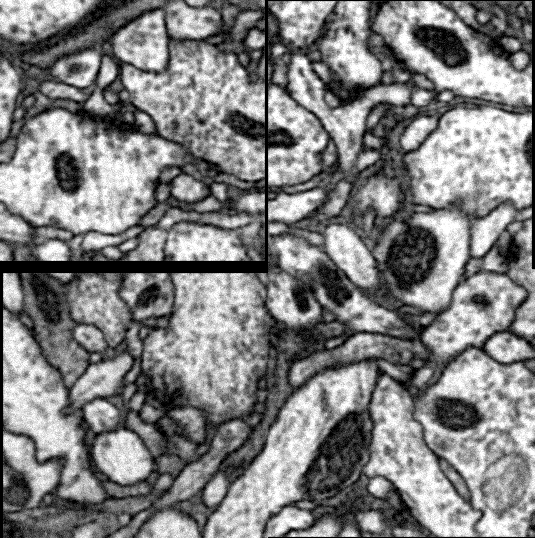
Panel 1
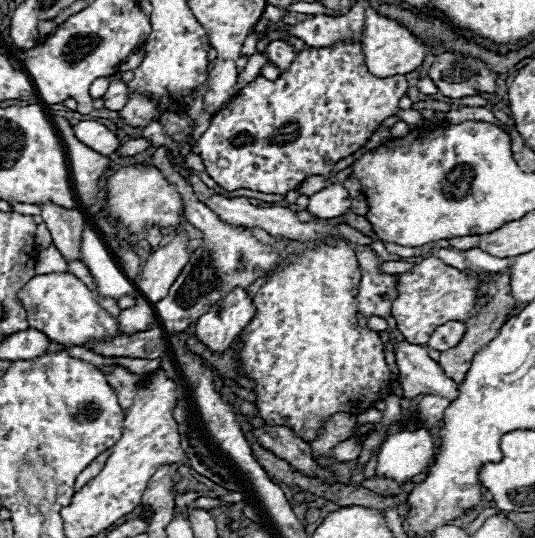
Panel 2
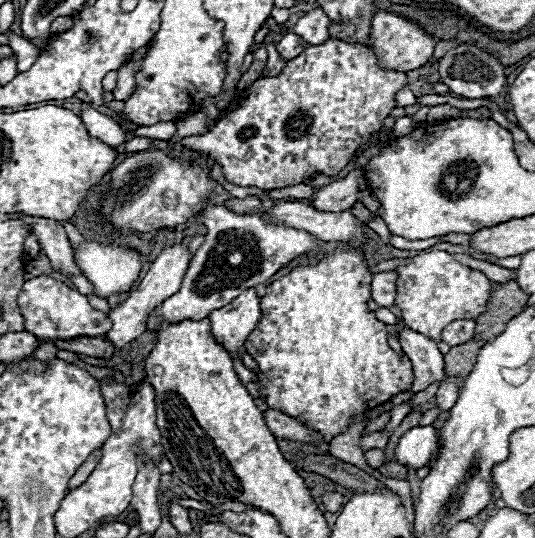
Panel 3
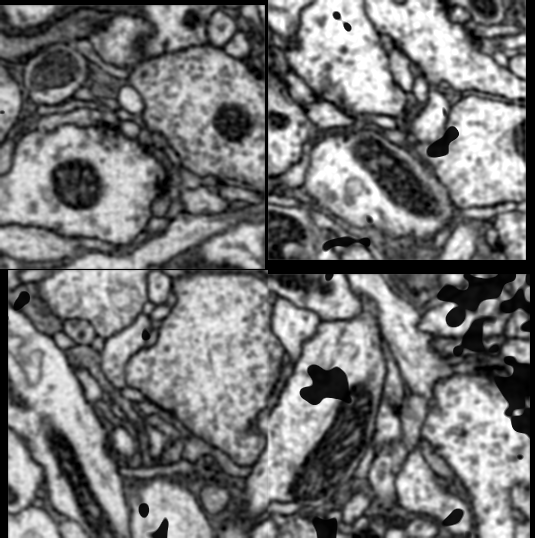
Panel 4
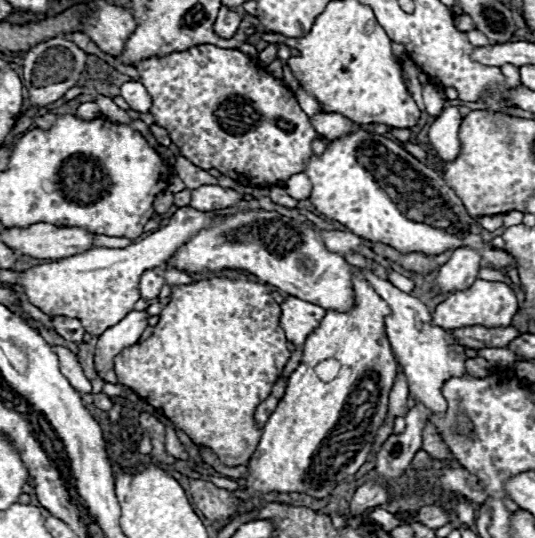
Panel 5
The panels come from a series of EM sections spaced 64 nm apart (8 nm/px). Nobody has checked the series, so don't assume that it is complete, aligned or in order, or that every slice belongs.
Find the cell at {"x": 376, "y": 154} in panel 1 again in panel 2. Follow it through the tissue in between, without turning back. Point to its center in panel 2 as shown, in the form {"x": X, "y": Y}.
{"x": 229, "y": 257}

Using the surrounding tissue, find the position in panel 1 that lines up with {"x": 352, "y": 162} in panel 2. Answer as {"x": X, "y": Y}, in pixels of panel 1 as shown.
{"x": 171, "y": 149}

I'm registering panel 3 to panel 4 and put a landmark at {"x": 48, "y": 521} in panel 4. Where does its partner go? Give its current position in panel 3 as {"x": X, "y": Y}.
{"x": 494, "y": 520}

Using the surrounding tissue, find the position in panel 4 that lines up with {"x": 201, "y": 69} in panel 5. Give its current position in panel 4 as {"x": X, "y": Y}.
{"x": 198, "y": 73}

